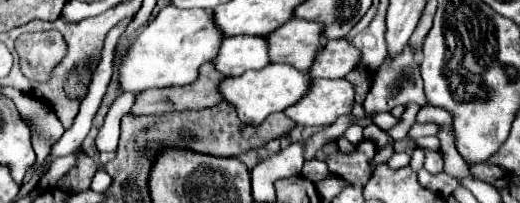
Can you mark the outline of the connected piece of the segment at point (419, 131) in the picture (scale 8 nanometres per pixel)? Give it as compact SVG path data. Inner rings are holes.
M415 123L408 132L408 137L416 140L422 136L436 136L439 131L439 125L434 123Z

